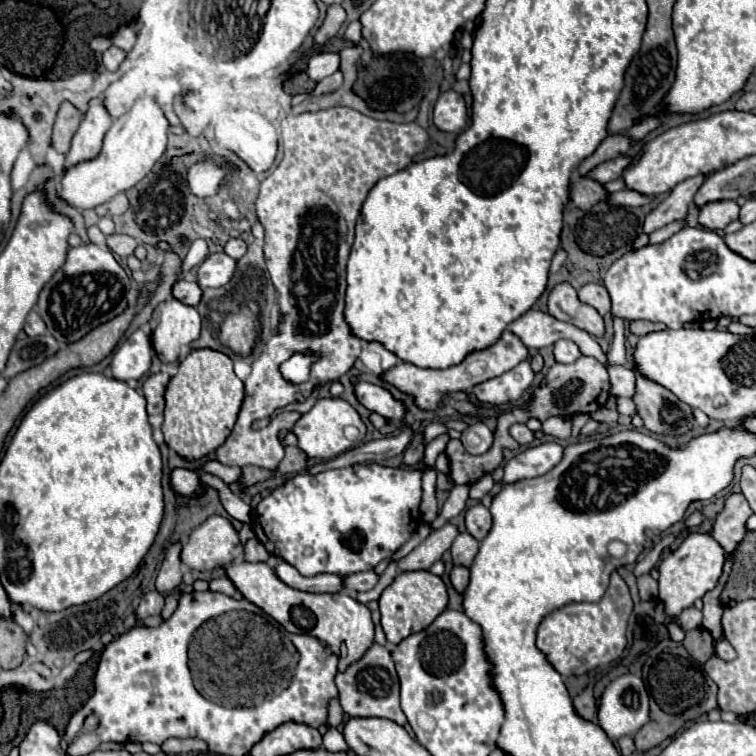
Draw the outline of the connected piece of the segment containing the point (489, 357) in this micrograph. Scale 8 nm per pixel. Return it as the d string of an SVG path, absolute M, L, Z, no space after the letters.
M505 330L501 334L501 338L487 346L485 350L477 350L477 352L471 352L465 356L465 360L461 364L455 364L455 366L449 366L445 370L435 370L435 368L419 368L415 364L409 364L409 362L397 362L393 368L385 370L381 374L381 380L383 382L389 382L393 384L397 390L401 390L403 394L409 394L413 396L413 402L415 406L419 406L421 410L439 410L443 406L443 400L447 398L447 394L455 394L455 392L467 392L471 390L475 384L479 382L485 382L489 378L495 378L495 376L501 376L503 372L511 370L513 366L517 366L521 360L527 360L529 354L527 354L527 348L525 344L509 330Z

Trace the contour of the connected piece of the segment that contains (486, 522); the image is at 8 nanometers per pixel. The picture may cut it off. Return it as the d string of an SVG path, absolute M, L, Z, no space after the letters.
M477 504L477 506L471 506L467 512L465 512L465 526L467 526L467 532L475 538L475 540L483 540L489 530L491 530L491 512L483 506L483 504Z

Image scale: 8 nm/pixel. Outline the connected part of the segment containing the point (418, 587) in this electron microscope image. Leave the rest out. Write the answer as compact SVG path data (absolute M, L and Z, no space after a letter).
M419 570L419 572L401 572L393 580L391 586L387 586L379 598L381 606L381 626L391 644L401 642L409 634L421 632L433 618L437 618L445 606L447 606L447 588L443 580L431 572Z

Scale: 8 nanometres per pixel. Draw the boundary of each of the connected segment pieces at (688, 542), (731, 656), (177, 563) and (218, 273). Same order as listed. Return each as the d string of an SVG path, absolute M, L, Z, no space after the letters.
M689 534L683 544L671 552L659 564L659 598L665 606L667 616L679 616L685 608L693 606L697 598L703 598L705 592L713 590L723 570L723 548L713 542L709 534Z
M723 638L723 640L719 640L717 642L717 646L715 646L715 654L721 658L721 660L735 660L735 650L733 650L733 646Z
M173 544L167 554L165 560L159 568L157 580L155 580L155 588L157 592L167 592L167 590L175 590L181 584L181 560L179 560L179 552L181 552L181 544Z
M209 254L199 266L197 266L197 284L201 288L219 288L233 278L235 260L227 254Z

